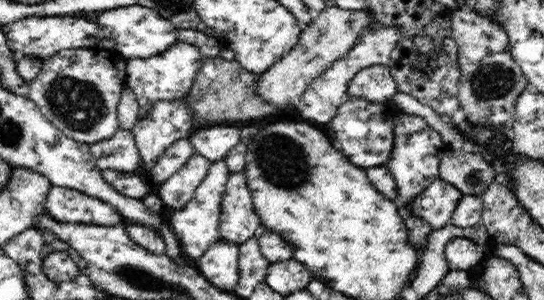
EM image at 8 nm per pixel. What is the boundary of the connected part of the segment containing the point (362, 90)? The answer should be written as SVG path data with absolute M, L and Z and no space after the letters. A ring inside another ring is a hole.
M375 65L361 69L347 82L347 96L365 98L368 102L389 102L398 92L398 85L390 68Z

